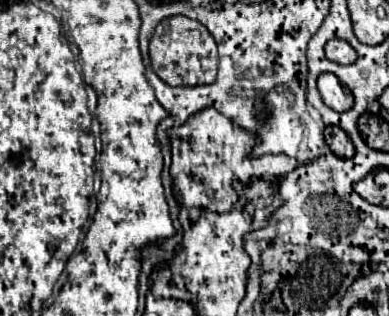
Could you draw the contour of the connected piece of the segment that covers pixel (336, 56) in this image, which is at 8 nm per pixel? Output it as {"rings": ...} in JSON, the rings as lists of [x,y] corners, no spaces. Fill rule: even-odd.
{"rings":[[[333,38],[325,44],[325,56],[327,60],[337,64],[351,64],[357,58],[355,50],[345,40],[339,40],[339,38]]]}

